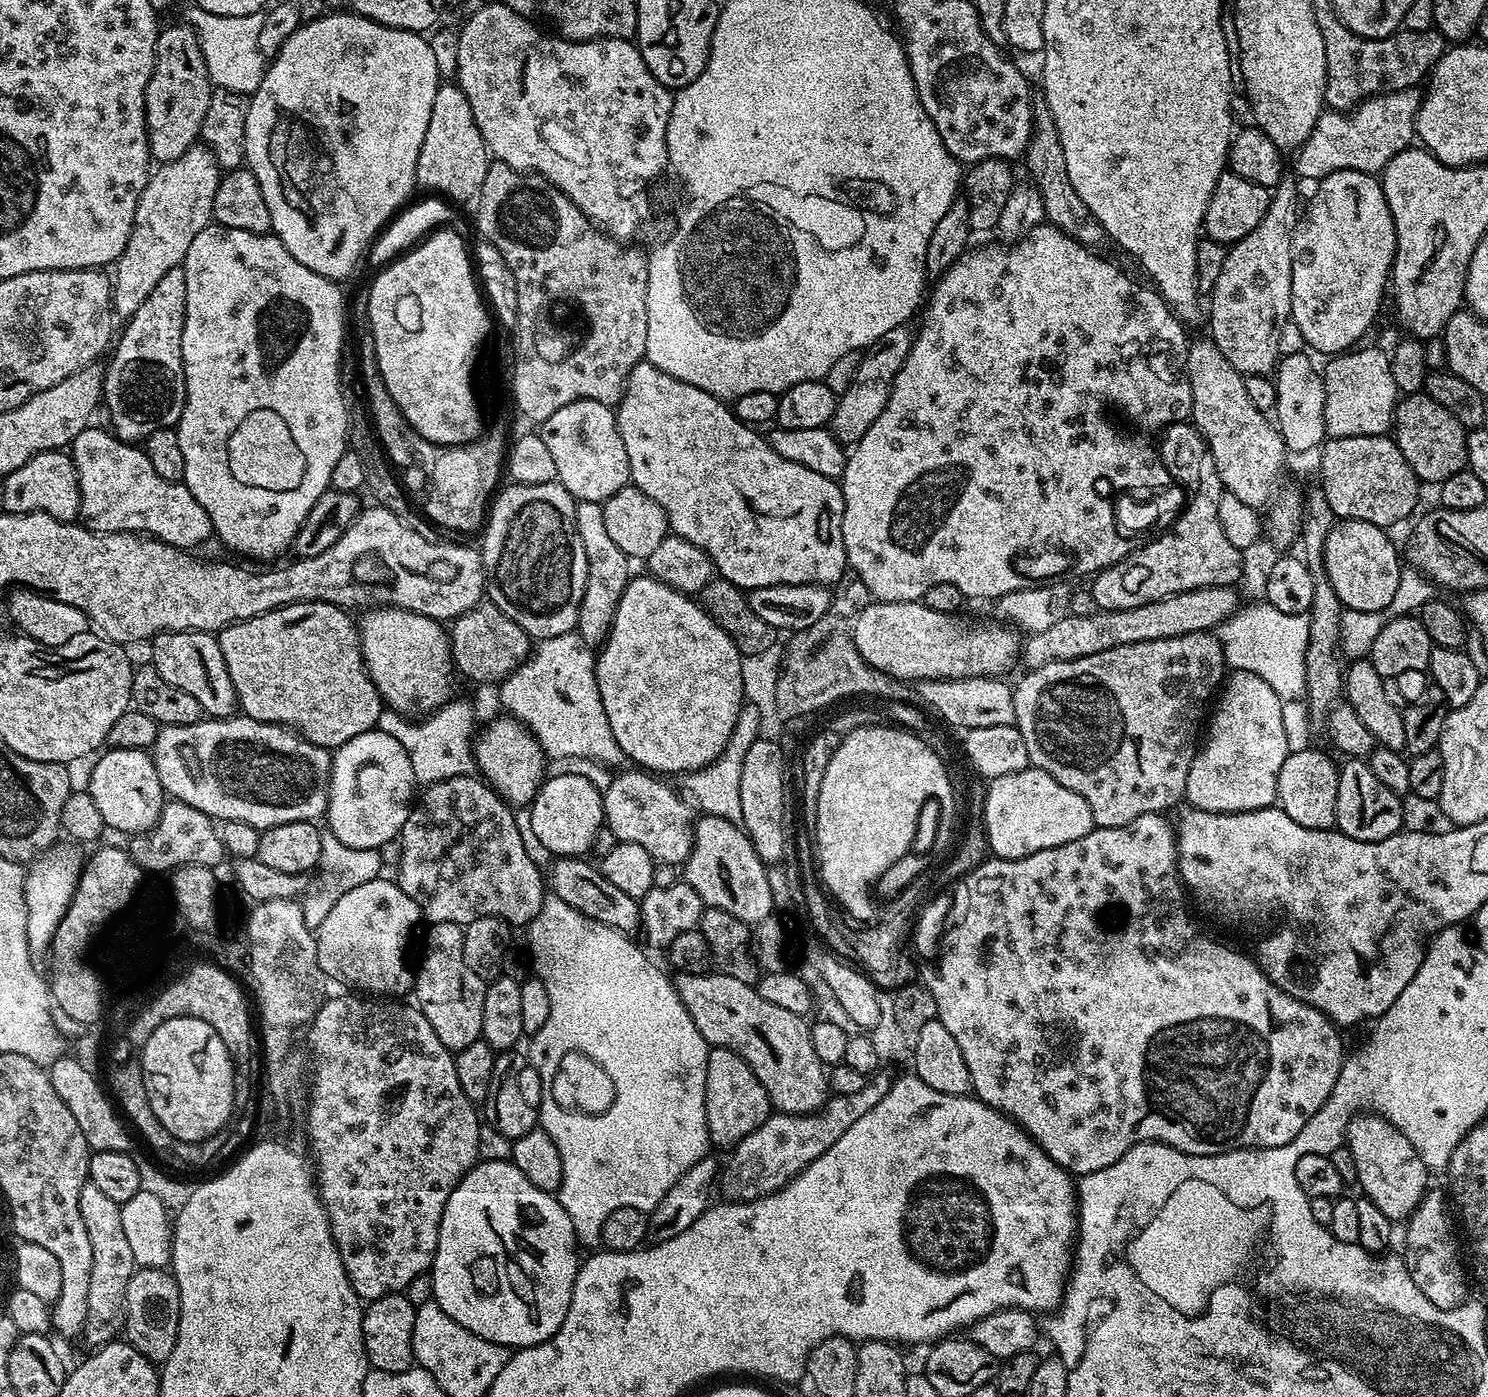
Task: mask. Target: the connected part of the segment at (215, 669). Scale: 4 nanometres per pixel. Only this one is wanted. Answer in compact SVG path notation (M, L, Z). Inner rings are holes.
M159 632L151 637L152 656L150 662L162 674L162 679L178 690L186 690L202 705L205 717L227 718L237 711L238 701L234 682L230 682L230 670L226 670L226 658L222 658L220 641L211 632Z

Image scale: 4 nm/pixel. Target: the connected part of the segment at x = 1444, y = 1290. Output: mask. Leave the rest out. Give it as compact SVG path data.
M1432 1190L1425 1195L1422 1203L1412 1211L1412 1215L1406 1221L1408 1233L1404 1236L1402 1259L1408 1268L1410 1278L1414 1278L1414 1286L1418 1286L1418 1290L1422 1290L1422 1294L1426 1298L1430 1298L1430 1302L1434 1302L1434 1306L1457 1308L1459 1304L1465 1303L1469 1299L1468 1284L1470 1288L1470 1280L1466 1275L1465 1265L1464 1268L1460 1265L1460 1252L1456 1249L1456 1236L1452 1233L1452 1220L1447 1216L1447 1207L1449 1208L1449 1205L1446 1203L1445 1193L1443 1196L1442 1193Z

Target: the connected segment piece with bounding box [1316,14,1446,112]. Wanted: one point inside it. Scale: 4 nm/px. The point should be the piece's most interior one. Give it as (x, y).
(1405, 57)

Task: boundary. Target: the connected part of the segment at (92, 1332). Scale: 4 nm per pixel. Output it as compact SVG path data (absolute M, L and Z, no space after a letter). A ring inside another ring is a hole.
M91 1182L82 1186L82 1194L78 1198L78 1210L82 1210L82 1223L86 1225L86 1234L90 1238L90 1294L86 1294L86 1322L82 1340L89 1344L89 1349L103 1348L121 1335L124 1326L124 1303L126 1302L126 1282L130 1282L133 1272L138 1265L134 1254L130 1251L130 1242L126 1242L126 1230L122 1230L121 1205L106 1198L98 1186Z

